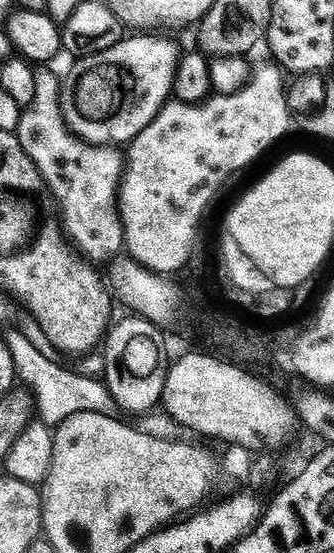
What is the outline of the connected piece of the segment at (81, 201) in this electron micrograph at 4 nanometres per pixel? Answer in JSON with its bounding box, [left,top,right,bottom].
[16,66,126,266]

